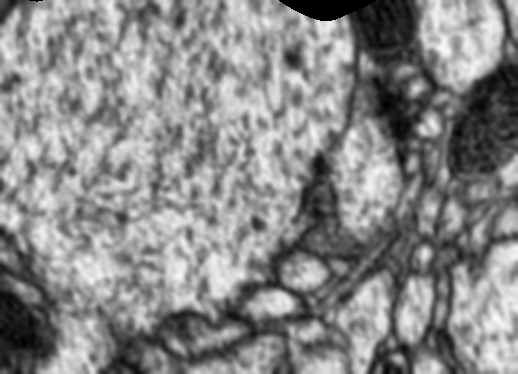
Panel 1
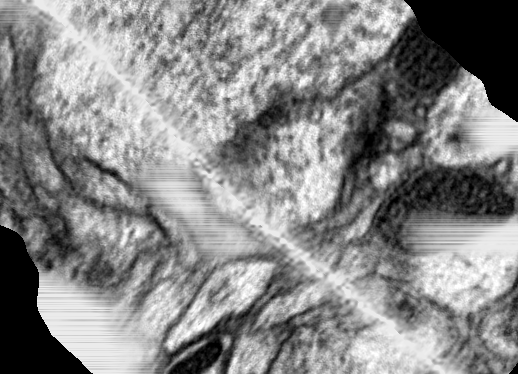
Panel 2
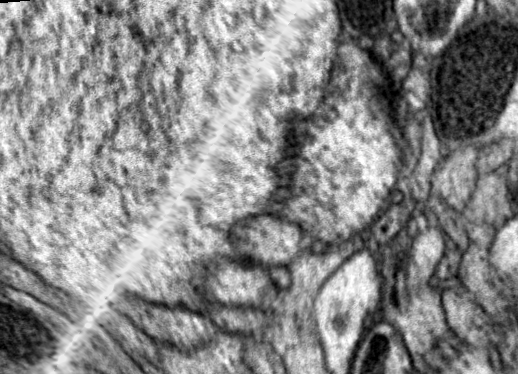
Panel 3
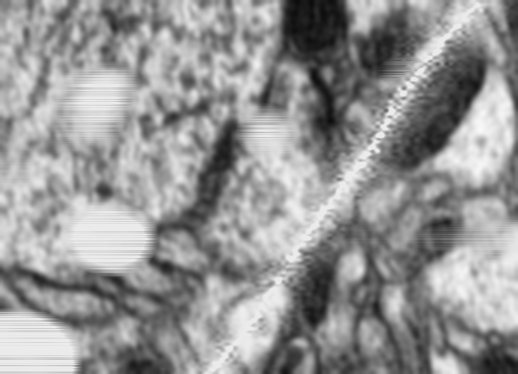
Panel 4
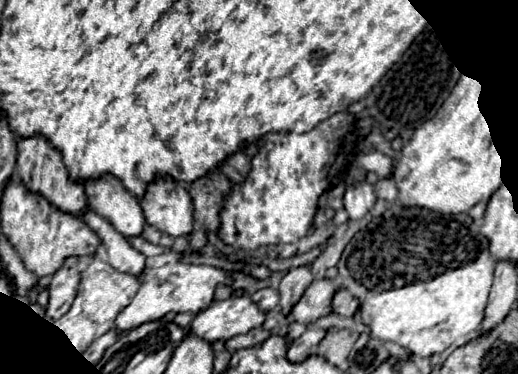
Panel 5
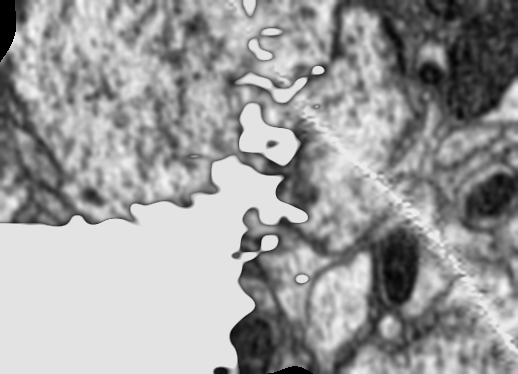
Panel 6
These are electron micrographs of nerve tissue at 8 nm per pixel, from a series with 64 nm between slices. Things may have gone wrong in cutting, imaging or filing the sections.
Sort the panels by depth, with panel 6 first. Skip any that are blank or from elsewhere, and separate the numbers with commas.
6, 4, 3, 2, 5, 1

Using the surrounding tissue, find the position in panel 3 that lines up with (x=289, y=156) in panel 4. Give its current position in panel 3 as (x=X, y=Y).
(x=359, y=134)

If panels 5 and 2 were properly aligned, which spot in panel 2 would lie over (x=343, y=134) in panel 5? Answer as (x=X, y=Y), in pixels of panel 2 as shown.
(x=368, y=101)

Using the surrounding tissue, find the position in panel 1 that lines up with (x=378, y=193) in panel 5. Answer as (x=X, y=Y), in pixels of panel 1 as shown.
(x=439, y=104)

